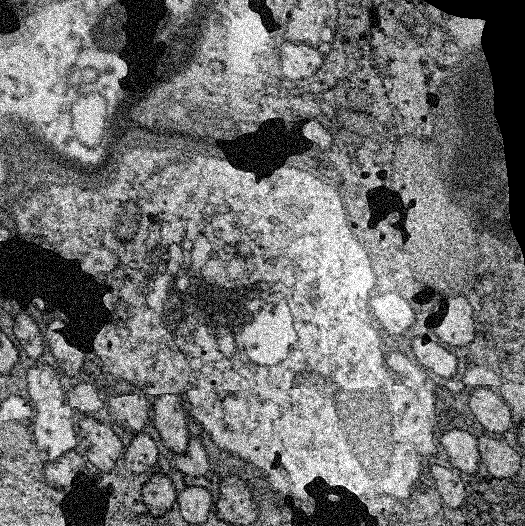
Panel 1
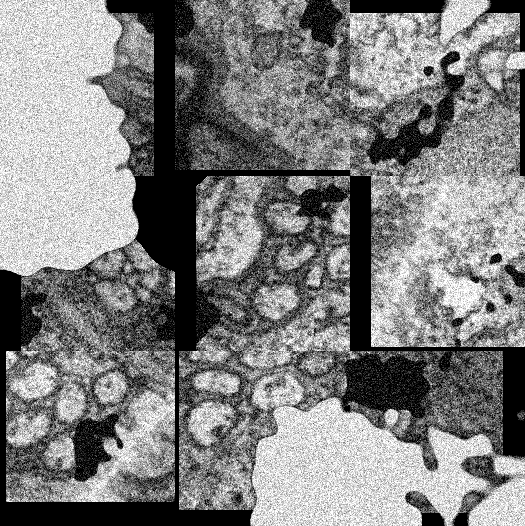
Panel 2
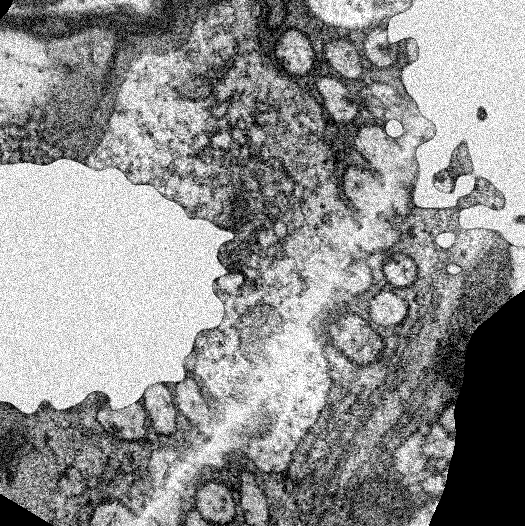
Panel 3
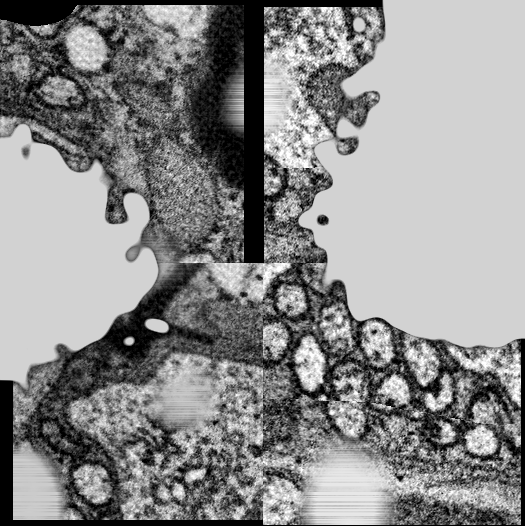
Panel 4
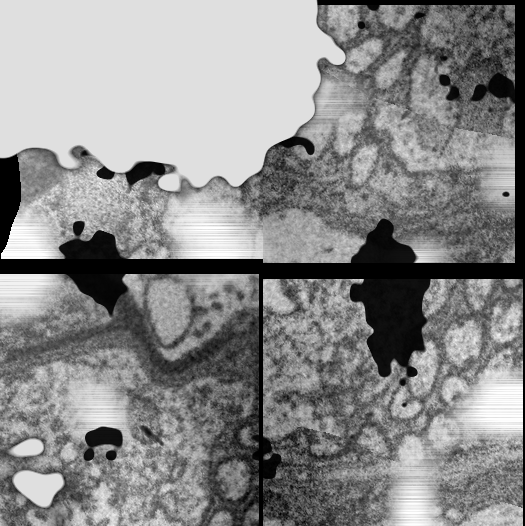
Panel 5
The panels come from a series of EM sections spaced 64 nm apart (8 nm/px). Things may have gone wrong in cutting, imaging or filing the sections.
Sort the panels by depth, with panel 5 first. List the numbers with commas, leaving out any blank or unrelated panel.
5, 1, 2, 3, 4

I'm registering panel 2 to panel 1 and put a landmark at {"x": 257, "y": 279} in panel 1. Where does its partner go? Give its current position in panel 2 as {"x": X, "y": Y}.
{"x": 411, "y": 324}

